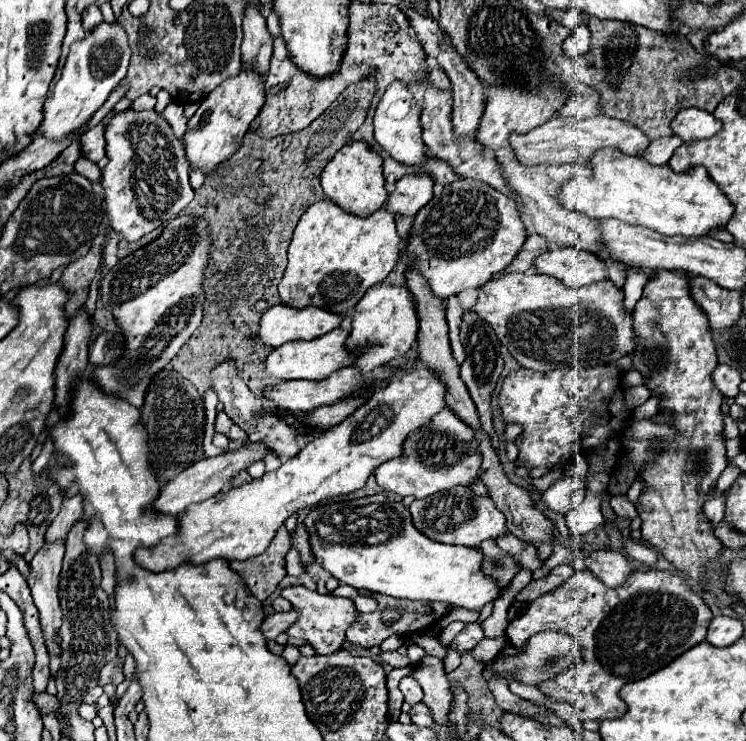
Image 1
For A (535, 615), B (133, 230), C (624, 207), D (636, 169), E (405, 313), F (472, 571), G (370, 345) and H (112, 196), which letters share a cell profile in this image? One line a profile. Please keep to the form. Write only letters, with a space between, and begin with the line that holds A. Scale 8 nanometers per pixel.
A
B H
C D
E G
F

